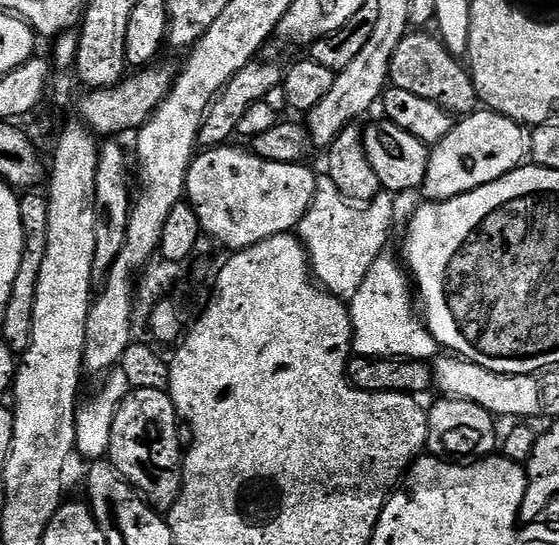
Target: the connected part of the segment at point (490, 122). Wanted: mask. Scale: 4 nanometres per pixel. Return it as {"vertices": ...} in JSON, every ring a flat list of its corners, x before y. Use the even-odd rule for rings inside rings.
{"vertices":[[489,109,459,118,446,136,433,144,430,164,421,190,430,201,455,199,477,187,488,185,509,171,523,166,528,159,528,135,523,124]]}

